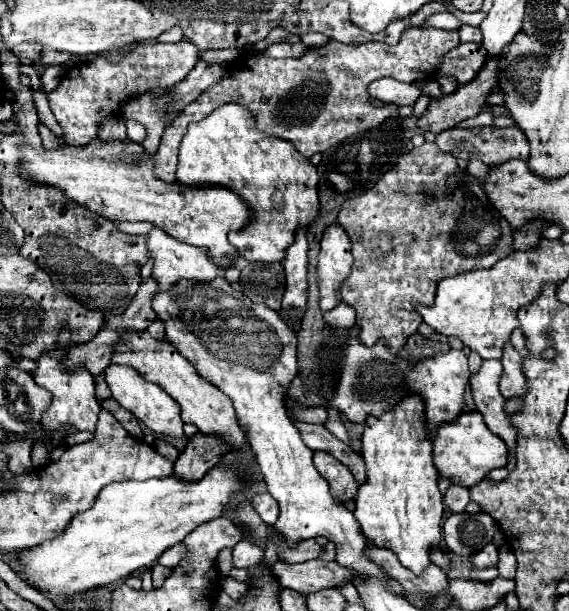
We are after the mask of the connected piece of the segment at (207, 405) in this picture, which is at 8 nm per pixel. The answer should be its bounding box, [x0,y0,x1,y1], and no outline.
[111,330,245,444]

